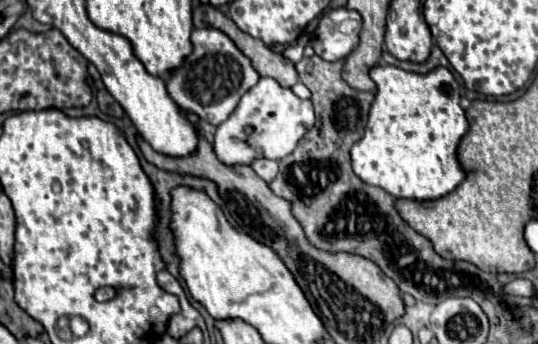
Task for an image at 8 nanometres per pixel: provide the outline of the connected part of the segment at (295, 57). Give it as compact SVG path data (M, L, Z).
M304 35L304 37L300 37L296 45L286 47L284 57L286 57L286 59L290 59L292 63L298 63L298 61L302 59L302 51L304 51L304 45L306 45L306 43L308 43L308 37L306 37L306 35Z

